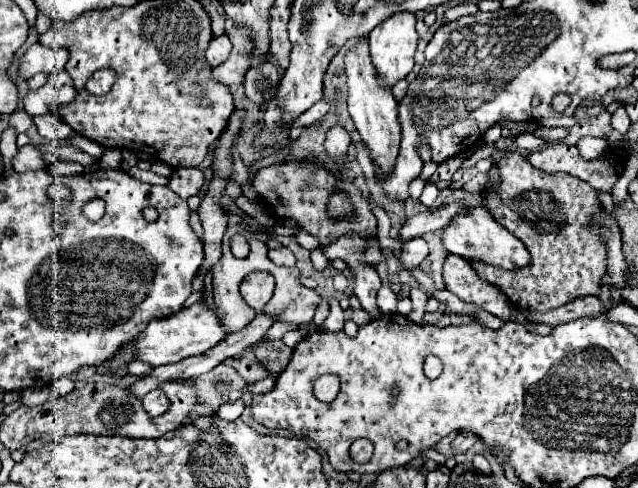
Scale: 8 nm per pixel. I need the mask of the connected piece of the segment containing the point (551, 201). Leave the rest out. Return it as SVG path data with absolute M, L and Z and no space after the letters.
M518 148L502 154L498 162L498 172L500 182L488 182L484 188L484 206L494 216L494 220L498 220L508 232L512 232L516 238L524 242L524 246L530 252L530 264L520 270L504 270L486 262L472 260L472 268L476 270L476 274L482 280L496 286L500 292L504 292L512 306L538 314L560 308L580 296L598 296L602 276L606 274L606 246L600 238L602 230L598 228L598 222L594 218L602 208L596 190L584 180L572 178L570 174L544 174L536 170Z

